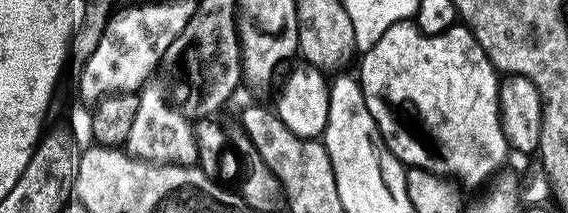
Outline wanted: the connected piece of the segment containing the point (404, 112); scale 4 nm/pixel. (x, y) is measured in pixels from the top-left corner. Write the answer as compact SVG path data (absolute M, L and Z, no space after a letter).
M413 22L393 24L384 30L380 42L365 49L361 56L364 102L368 102L368 110L376 118L376 126L394 157L411 168L426 168L439 176L453 178L459 185L480 187L494 166L505 158L508 145L498 113L500 73L470 29L455 26L429 36Z

